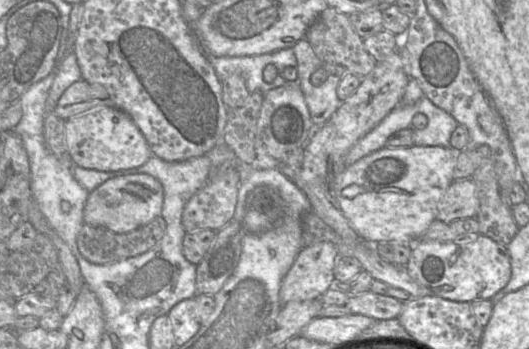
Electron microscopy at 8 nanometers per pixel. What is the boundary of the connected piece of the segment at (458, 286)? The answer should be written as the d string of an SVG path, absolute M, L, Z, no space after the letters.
M479 234L475 240L417 240L406 268L410 276L436 295L451 301L472 303L491 299L511 278L507 246Z

